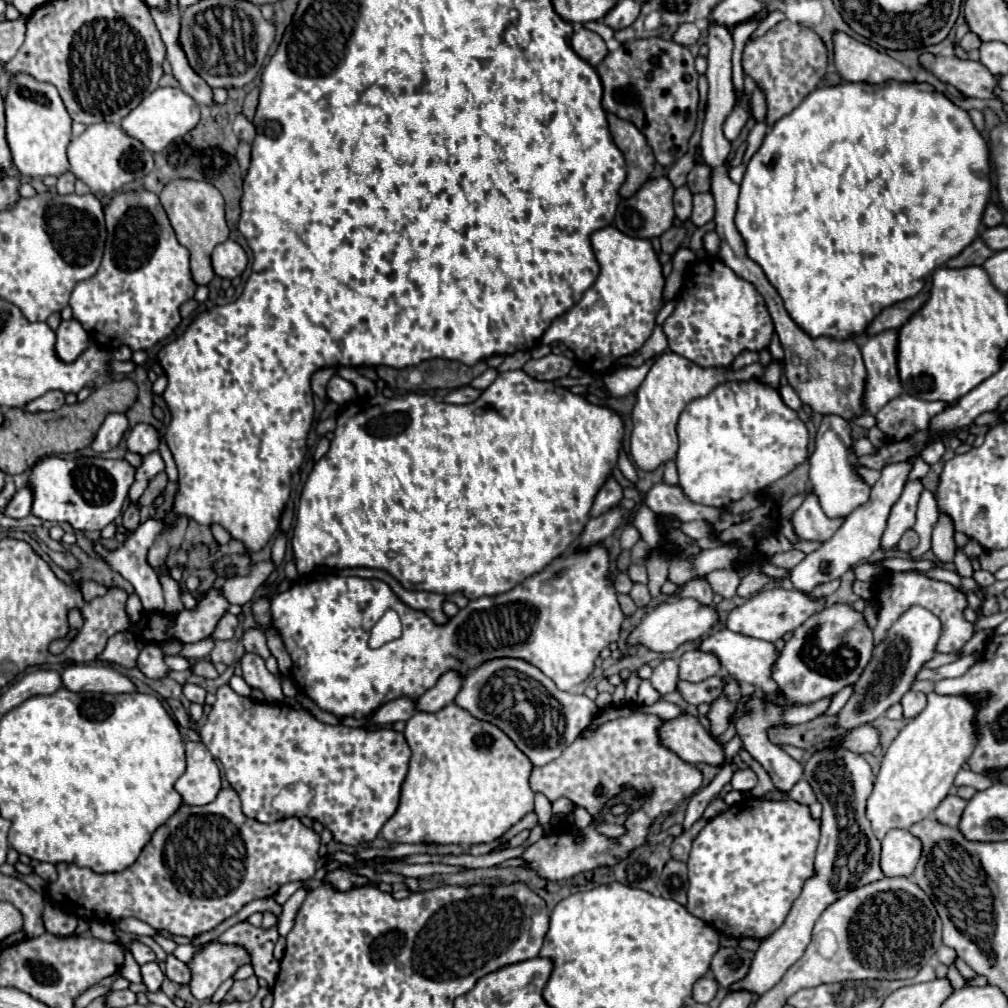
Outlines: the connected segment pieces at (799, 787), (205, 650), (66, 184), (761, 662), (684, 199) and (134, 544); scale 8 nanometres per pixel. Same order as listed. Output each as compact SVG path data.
M800 779L796 783L796 787L792 787L792 791L788 791L788 797L798 801L798 803L804 803L804 805L812 805L816 801L816 795L814 795L810 783L804 779Z
M206 637L198 643L192 643L192 645L184 645L184 649L180 651L182 657L188 657L188 659L202 659L206 657L214 647L214 639L212 637Z
M68 171L68 173L64 173L62 177L58 177L58 183L56 183L56 191L60 193L60 195L68 195L68 193L74 193L74 181L76 181L76 177Z
M724 629L724 631L718 631L718 633L710 635L708 639L704 639L700 649L702 651L714 651L722 663L724 673L736 677L738 681L750 683L756 691L764 691L766 695L772 695L772 691L776 691L776 683L772 683L772 663L776 663L778 649L774 647L774 643Z
M685 185L677 188L674 192L674 209L676 209L676 217L680 221L686 221L692 213L692 193Z
M150 519L150 521L142 523L142 525L138 527L138 531L134 531L134 533L126 539L126 543L124 543L120 549L116 549L116 551L106 551L104 547L100 547L100 551L98 551L98 553L106 559L106 563L108 563L112 569L116 569L124 579L128 579L128 581L134 585L136 595L140 597L140 601L142 601L142 605L144 605L144 611L162 611L162 609L164 609L164 595L162 595L162 585L160 585L160 581L158 581L158 573L146 563L148 549L152 547L154 539L160 535L162 527L164 527L162 521Z

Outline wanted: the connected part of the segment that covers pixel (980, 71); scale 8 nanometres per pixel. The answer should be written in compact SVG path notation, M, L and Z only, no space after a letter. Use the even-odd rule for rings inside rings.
M922 53L918 61L936 79L956 87L966 97L980 97L980 99L994 97L992 91L996 85L996 77L978 61L958 59L956 55L940 57L932 53Z

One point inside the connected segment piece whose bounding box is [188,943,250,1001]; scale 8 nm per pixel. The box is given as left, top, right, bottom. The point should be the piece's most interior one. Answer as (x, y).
(210, 968)

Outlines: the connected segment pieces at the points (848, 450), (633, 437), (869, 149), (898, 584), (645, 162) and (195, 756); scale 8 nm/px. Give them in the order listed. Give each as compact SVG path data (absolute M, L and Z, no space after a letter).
M824 415L816 433L816 451L810 457L810 487L818 495L820 505L828 517L850 515L870 497L870 487L858 477L858 457L852 451L850 423L838 415Z
M670 351L662 353L658 361L652 363L642 385L636 389L636 405L632 411L632 431L629 439L629 454L635 466L642 471L654 471L662 463L676 457L676 451L678 451L676 423L678 423L680 413L692 399L708 395L720 383L750 381L750 379L760 379L762 375L764 375L764 365L760 361L740 371L730 371L722 367L704 369L676 353L670 353Z
M886 81L886 83L882 83L882 85L874 85L874 87L872 87L874 91L864 91L864 89L866 89L866 87L860 85L860 83L840 83L840 85L832 85L832 87L818 87L818 89L814 89L810 95L806 95L804 101L802 101L792 113L788 113L788 115L784 115L782 119L778 119L778 121L772 125L772 129L766 133L766 137L764 137L760 149L758 149L758 151L754 153L754 157L750 159L750 163L748 163L748 167L746 167L746 173L744 173L744 179L742 179L742 183L740 183L740 199L738 199L738 211L736 211L736 229L740 231L740 235L742 235L744 243L746 243L748 257L750 257L752 261L756 261L756 263L762 267L762 271L764 271L766 277L768 277L768 281L778 289L780 297L784 299L784 307L786 307L786 311L790 313L790 317L792 317L792 319L796 321L796 325L802 327L810 337L822 337L822 335L826 335L826 337L832 337L832 339L850 339L852 335L862 333L864 327L868 327L868 323L870 323L884 307L890 307L890 305L894 305L894 303L898 303L898 301L904 301L904 299L910 299L910 297L918 295L918 293L922 291L924 283L926 283L926 277L932 273L932 269L942 267L948 259L952 259L954 255L958 255L964 247L968 247L968 245L978 237L978 233L980 233L980 229L982 229L982 213L984 213L984 207L986 207L986 203L988 203L988 197L990 197L990 177L988 177L988 173L990 173L990 161L988 161L988 145L986 145L986 141L982 139L982 135L976 131L976 127L974 127L974 123L972 123L968 111L964 111L962 107L954 105L944 93L936 91L930 83Z
M898 571L898 573L884 575L880 581L876 581L874 591L876 591L876 599L878 599L878 625L874 629L874 643L880 643L880 639L884 639L886 631L888 631L888 627L892 627L892 623L904 611L908 611L908 607L914 607L914 605L920 605L920 607L932 611L944 627L944 631L940 633L940 643L936 645L936 653L954 653L972 637L974 625L964 619L964 609L968 607L966 595L950 583L930 579L924 573L916 573L916 571Z
M608 113L608 125L610 125L614 143L624 153L626 165L628 165L628 177L626 177L624 185L620 187L620 195L632 197L650 177L656 159L644 139L644 135L632 123Z
M198 741L186 743L186 771L176 781L174 789L182 795L186 805L206 805L216 799L220 791L220 769L212 753Z

